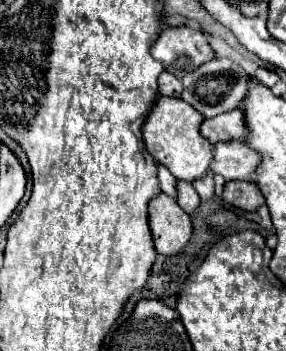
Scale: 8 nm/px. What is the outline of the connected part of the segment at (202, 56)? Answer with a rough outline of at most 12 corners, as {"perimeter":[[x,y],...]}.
{"perimeter":[[162,28],[150,46],[164,70],[184,78],[212,48],[200,30]]}

